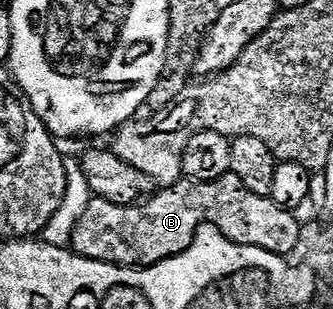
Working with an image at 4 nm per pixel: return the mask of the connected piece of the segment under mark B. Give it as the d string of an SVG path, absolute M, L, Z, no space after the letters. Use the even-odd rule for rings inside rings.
M229 173L205 183L191 181L175 183L172 187L157 190L152 198L144 203L137 203L135 207L114 205L105 199L92 197L86 206L85 213L74 225L70 247L75 254L99 263L113 263L116 267L143 269L166 261L175 255L181 255L183 251L190 249L198 228L203 223L209 223L217 227L232 243L243 247L266 249L275 255L288 257L291 256L294 245L298 244L299 231L302 226L301 220L298 221L296 218L293 212L280 207L269 196L250 193L250 189L246 189L246 185L242 185L242 181L238 181L236 175Z

